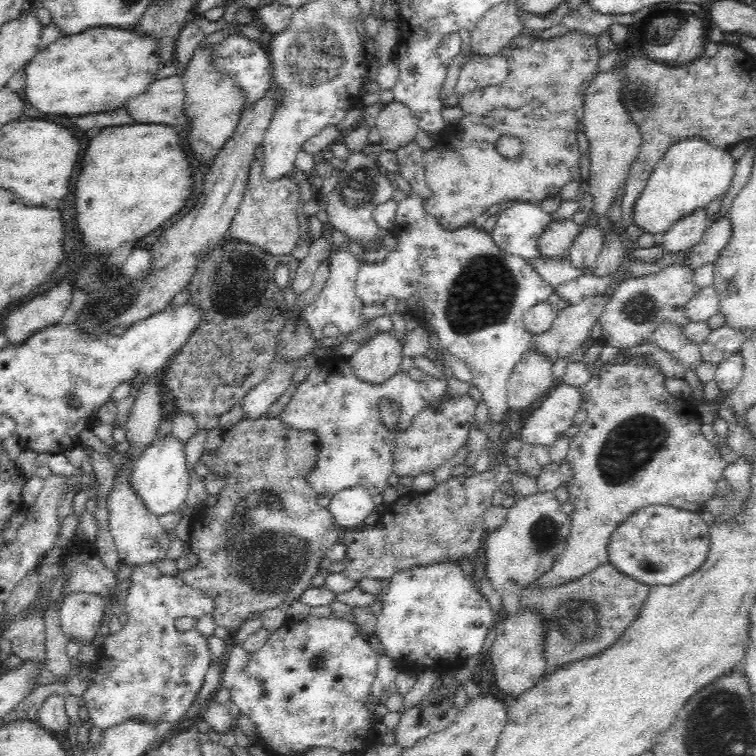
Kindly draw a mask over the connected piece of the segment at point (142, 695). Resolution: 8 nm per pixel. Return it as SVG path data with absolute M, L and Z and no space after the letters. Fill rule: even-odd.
M150 564L136 566L131 576L131 587L123 596L123 626L122 629L105 637L101 646L102 656L98 666L104 666L108 672L97 671L93 681L82 695L82 703L90 712L90 719L94 728L104 731L118 727L128 721L150 724L161 729L162 735L172 726L180 726L180 722L190 719L195 712L194 700L204 684L206 672L211 662L212 652L208 648L208 637L198 630L180 632L174 626L176 618L190 616L200 618L210 614L214 608L214 601L206 593L195 586L186 584L178 577L163 575L156 566ZM186 645L198 648L199 655L190 663L184 659Z

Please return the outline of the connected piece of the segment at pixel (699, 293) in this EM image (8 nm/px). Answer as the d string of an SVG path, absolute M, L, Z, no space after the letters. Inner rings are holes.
M714 285L697 287L688 302L682 306L682 317L686 322L706 322L718 310L718 297Z

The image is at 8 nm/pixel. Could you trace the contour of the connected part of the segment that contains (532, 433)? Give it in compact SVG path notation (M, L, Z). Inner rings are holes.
M561 383L548 392L522 429L520 441L528 448L552 448L556 440L573 426L574 415L585 397L576 387Z

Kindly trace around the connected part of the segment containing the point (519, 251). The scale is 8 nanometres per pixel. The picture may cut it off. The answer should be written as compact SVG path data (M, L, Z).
M524 201L504 208L496 216L496 226L489 232L496 246L500 247L504 253L522 257L527 263L530 258L538 256L536 251L536 238L540 230L544 229L552 220L552 216L546 213L540 205L530 204Z

